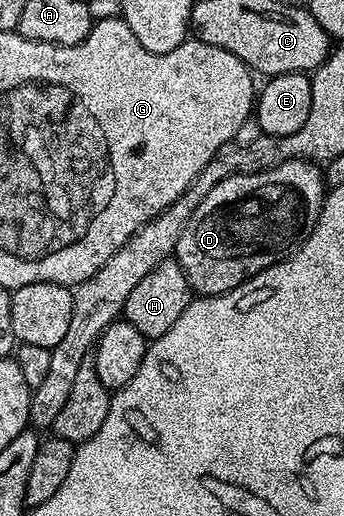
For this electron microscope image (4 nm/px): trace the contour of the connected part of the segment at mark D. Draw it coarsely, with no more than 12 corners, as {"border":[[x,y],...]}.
{"border":[[314,162],[223,179],[175,254],[214,297],[288,257],[327,186]]}

